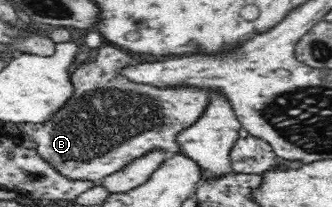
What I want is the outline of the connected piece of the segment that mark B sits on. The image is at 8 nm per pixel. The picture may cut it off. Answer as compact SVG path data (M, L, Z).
M101 45L96 58L84 63L74 64L70 69L73 97L53 113L51 121L45 123L20 124L21 133L31 135L37 142L37 153L57 173L67 179L93 181L98 183L109 174L123 169L130 161L144 156L152 149L161 148L171 153L180 152L176 135L193 125L205 111L210 92L205 88L175 86L172 88L155 87L135 83L121 74L121 67L153 61L147 56L133 54L113 45Z

